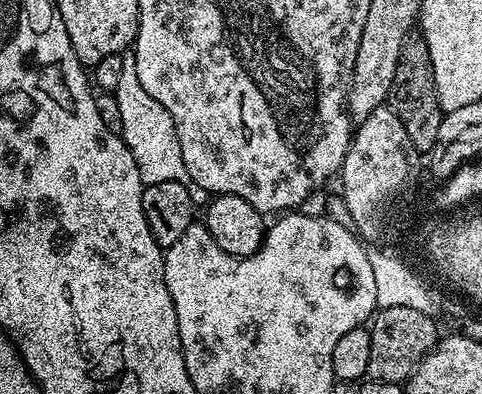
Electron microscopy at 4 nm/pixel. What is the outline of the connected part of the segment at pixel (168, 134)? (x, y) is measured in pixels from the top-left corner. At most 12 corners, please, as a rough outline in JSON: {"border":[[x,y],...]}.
{"border":[[122,54],[114,96],[120,134],[144,186],[176,181],[196,206],[173,119]]}

